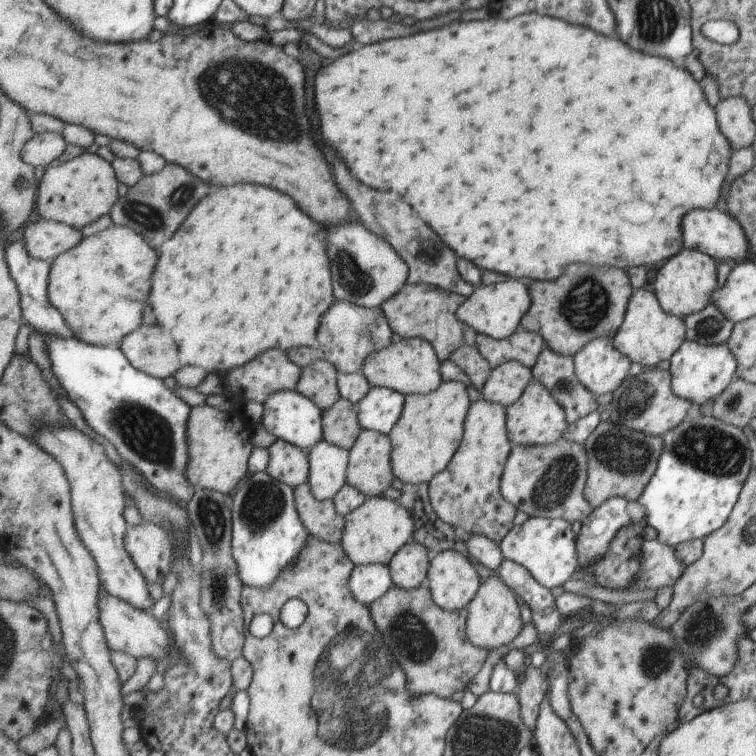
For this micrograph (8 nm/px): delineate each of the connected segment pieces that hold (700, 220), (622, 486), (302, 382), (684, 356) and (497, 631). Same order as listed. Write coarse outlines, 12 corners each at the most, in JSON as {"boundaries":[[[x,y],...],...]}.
{"boundaries":[[[721,210],[682,217],[683,249],[741,260],[741,226]],[[598,422],[582,447],[594,509],[637,500],[662,451],[658,436]],[[325,358],[301,367],[296,391],[321,411],[336,402],[335,368]],[[684,339],[669,359],[672,393],[696,409],[725,390],[727,345]],[[497,575],[468,602],[468,639],[486,651],[521,630],[513,592]]]}

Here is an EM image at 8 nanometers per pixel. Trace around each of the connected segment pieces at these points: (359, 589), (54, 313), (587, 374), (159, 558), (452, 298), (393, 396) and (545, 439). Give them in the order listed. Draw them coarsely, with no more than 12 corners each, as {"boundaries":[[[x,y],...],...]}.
{"boundaries":[[[354,565],[348,587],[368,606],[393,586],[388,567]],[[21,239],[6,248],[22,315],[45,333],[75,337],[48,300],[52,264]],[[596,338],[572,355],[575,377],[592,396],[627,378],[629,359]],[[153,521],[129,526],[127,552],[150,583],[169,572],[173,543]],[[405,282],[381,304],[393,332],[428,341],[442,361],[473,347],[457,320],[466,297]],[[369,387],[356,402],[361,429],[385,435],[404,395]],[[532,380],[508,412],[513,444],[546,445],[565,430],[563,409]]]}

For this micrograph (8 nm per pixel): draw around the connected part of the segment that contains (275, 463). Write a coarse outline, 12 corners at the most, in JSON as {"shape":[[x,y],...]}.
{"shape":[[276,439],[266,472],[299,487],[308,479],[305,450]]}

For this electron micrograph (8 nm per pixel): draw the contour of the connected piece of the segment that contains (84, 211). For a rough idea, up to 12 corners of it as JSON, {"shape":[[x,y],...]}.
{"shape":[[91,150],[45,169],[43,219],[83,228],[120,199],[113,162]]}

